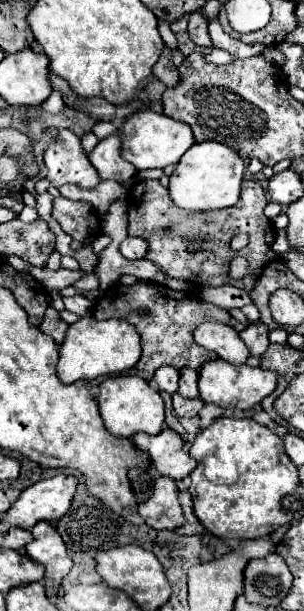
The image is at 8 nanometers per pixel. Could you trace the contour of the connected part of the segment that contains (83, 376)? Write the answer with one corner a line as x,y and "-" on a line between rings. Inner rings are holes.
91,316
79,318
69,326
65,342
61,344
61,356
57,364
57,376
63,384
77,380
93,380
99,376
113,376
131,370
141,356
139,334
125,320
95,320

